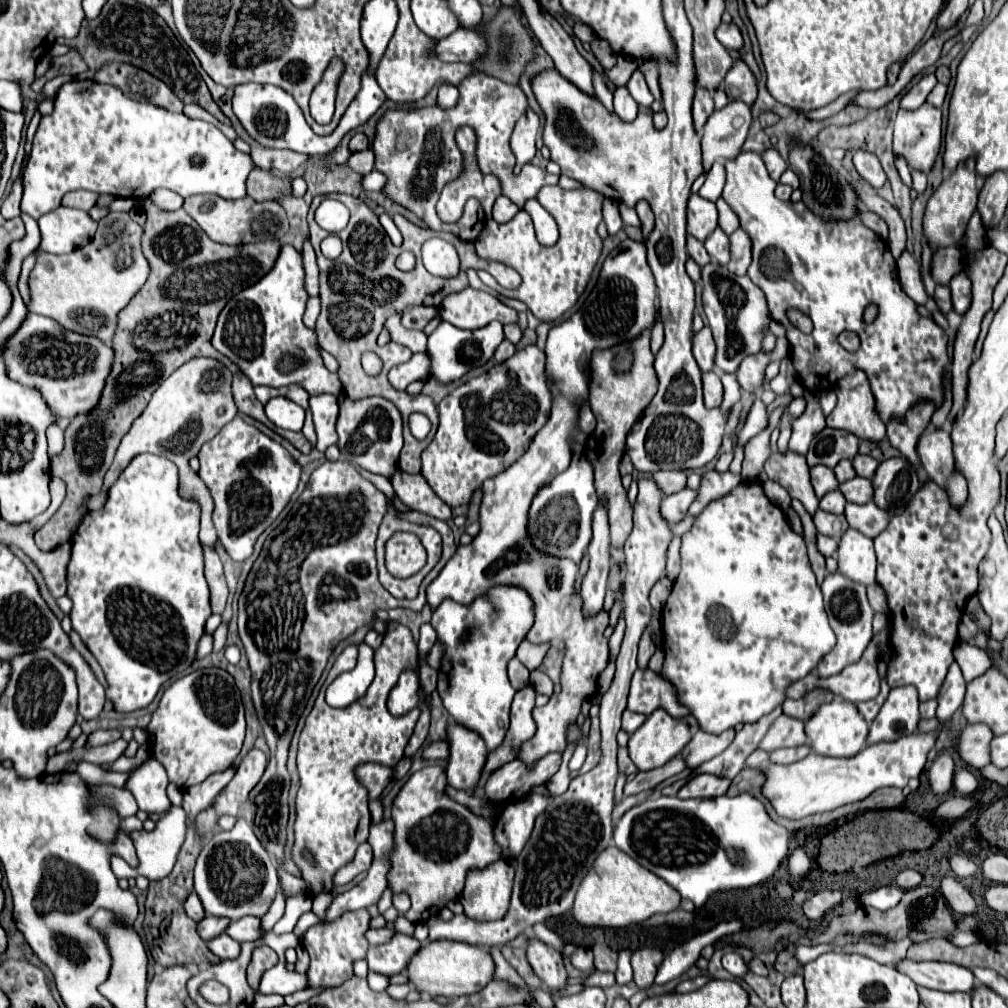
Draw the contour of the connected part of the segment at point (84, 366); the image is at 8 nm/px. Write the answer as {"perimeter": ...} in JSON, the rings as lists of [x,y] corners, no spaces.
{"perimeter":[[[28,314],[24,326],[12,338],[12,348],[8,348],[4,362],[10,378],[40,390],[54,414],[76,418],[78,414],[90,414],[98,406],[104,382],[112,370],[114,352],[112,346],[98,338],[64,330],[52,318]]]}

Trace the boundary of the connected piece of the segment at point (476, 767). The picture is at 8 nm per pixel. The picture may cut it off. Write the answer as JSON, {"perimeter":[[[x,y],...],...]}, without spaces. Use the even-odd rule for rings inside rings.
{"perimeter":[[[458,724],[448,726],[450,758],[448,758],[448,784],[456,790],[474,790],[480,782],[488,750],[484,740]]]}

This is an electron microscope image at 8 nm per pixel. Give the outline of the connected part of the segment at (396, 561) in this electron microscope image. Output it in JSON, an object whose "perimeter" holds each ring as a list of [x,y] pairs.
{"perimeter":[[[396,532],[386,542],[386,568],[396,578],[410,578],[426,562],[426,550],[412,532]]]}

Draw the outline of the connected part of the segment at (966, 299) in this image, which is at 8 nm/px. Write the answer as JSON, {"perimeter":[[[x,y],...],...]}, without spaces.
{"perimeter":[[[964,272],[956,274],[950,282],[950,290],[952,290],[954,312],[958,312],[958,314],[968,312],[968,306],[972,304],[972,282],[970,282],[968,274],[964,274]]]}

